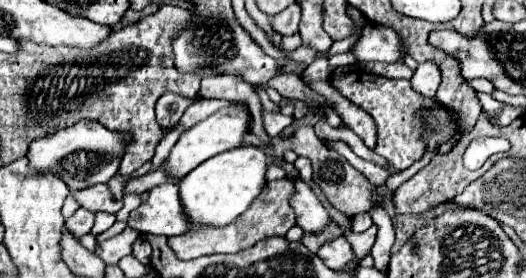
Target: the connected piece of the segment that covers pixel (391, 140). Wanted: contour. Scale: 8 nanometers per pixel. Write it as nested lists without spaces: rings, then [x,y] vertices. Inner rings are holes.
[[[346,73],[340,75],[340,79],[328,79],[330,85],[334,85],[348,101],[352,101],[354,105],[362,107],[368,115],[372,115],[376,127],[378,127],[378,155],[384,157],[388,161],[388,165],[394,171],[404,171],[406,167],[410,167],[414,161],[418,161],[424,151],[428,149],[428,139],[444,139],[448,141],[454,131],[456,131],[456,121],[452,119],[450,111],[440,107],[440,103],[436,103],[436,99],[426,99],[422,95],[418,95],[412,87],[410,81],[406,79],[388,79],[388,77],[380,77],[380,75],[370,75],[370,73]]]

